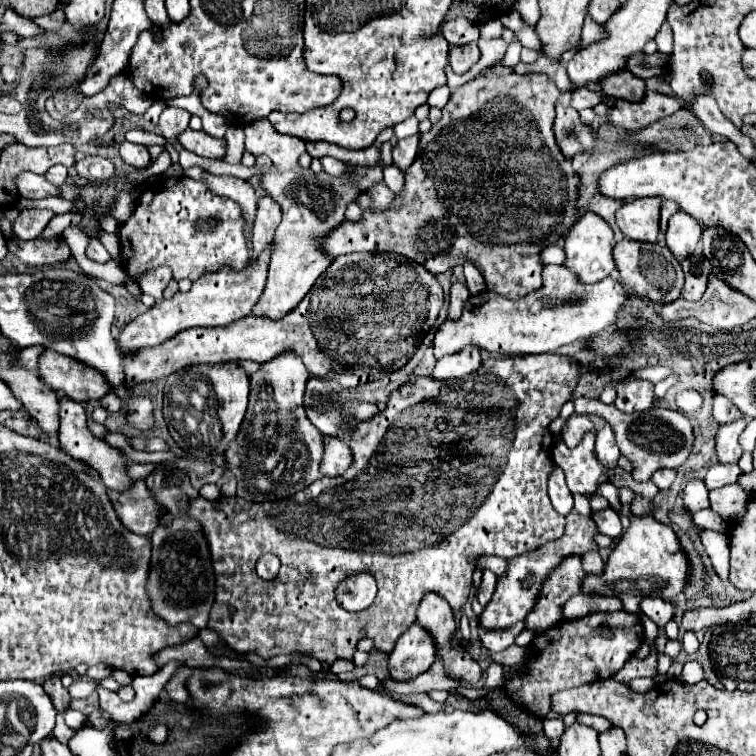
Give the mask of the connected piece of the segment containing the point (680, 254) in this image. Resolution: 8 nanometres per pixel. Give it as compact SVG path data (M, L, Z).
M675 212L669 218L669 226L665 230L665 242L667 248L677 256L677 258L687 258L697 250L699 238L701 238L701 224L691 218L685 212Z

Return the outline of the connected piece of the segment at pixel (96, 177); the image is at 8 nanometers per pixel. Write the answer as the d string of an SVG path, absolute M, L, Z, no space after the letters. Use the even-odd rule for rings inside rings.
M85 156L75 164L75 168L79 176L89 182L101 182L101 180L109 180L115 176L113 162L101 156Z

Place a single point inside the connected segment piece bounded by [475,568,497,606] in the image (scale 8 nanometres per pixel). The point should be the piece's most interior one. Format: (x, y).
(483, 593)

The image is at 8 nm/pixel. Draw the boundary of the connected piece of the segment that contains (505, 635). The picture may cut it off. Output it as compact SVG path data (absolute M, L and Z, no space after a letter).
M517 622L505 630L481 630L481 626L477 626L477 632L479 632L479 640L485 648L489 648L493 652L501 652L513 644L517 634L521 634L523 626L525 626L523 622Z

